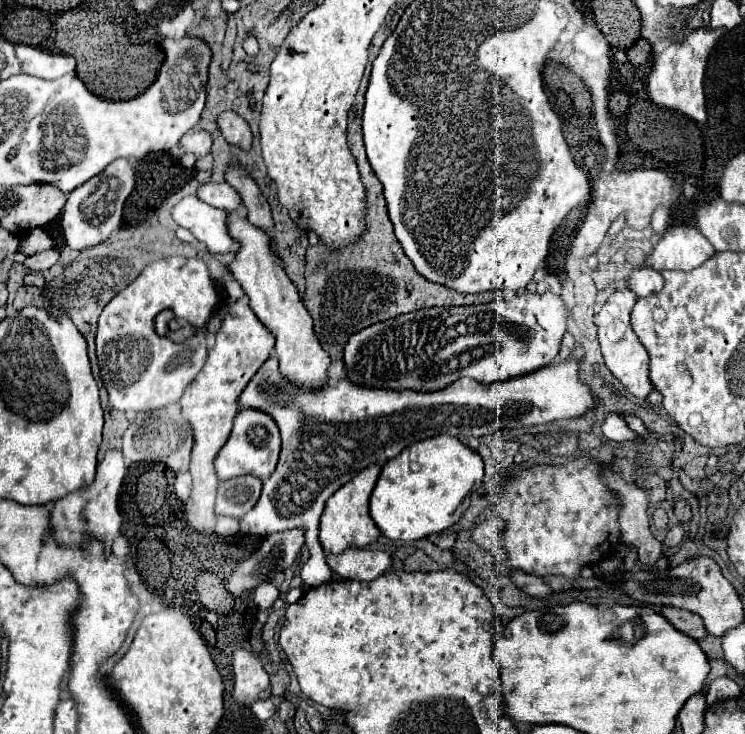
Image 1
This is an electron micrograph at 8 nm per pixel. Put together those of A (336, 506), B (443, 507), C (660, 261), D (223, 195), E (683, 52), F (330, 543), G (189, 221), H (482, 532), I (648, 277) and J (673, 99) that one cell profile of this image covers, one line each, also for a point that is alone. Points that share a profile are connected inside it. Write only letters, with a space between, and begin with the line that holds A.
A F
B
C
D
E J
G
H
I

